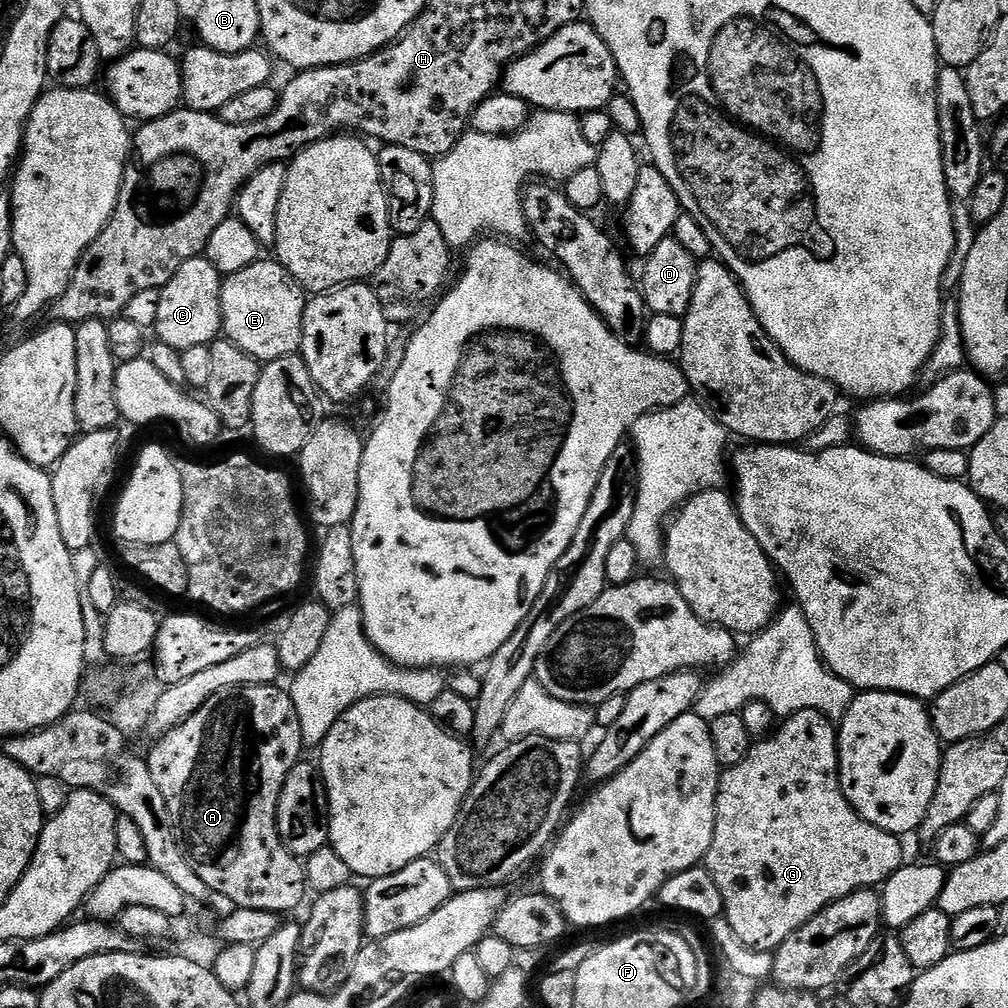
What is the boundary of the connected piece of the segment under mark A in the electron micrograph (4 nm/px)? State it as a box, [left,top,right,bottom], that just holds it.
[146,684,306,914]

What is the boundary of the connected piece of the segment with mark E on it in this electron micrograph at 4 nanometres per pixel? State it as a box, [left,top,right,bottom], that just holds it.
[220,258,306,362]

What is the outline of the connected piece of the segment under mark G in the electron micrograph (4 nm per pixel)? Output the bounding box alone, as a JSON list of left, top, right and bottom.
[706,709,905,953]

